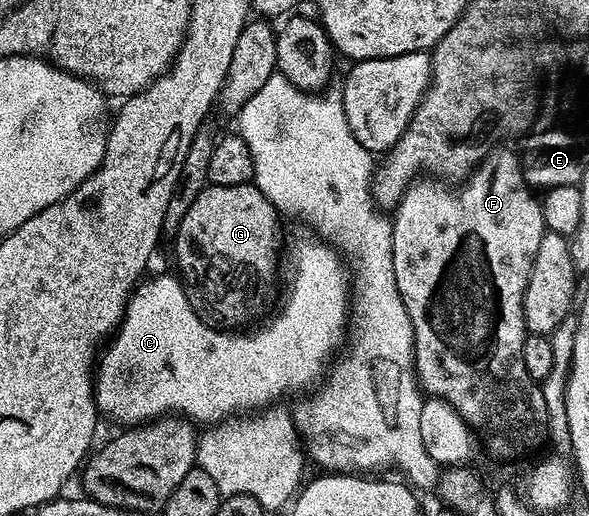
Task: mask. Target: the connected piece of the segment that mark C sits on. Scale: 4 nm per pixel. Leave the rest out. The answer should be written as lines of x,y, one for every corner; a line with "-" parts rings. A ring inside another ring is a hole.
309,236
300,238
294,245
294,278
290,281
290,290
286,293
286,302
283,303
282,310
271,319
270,325
256,330
255,333
238,333
242,331
221,333
220,330
205,325
202,322
205,320
190,305
190,301
186,297
186,290
177,276
154,277
151,281
143,280
131,293
130,300
126,303
126,312
116,332
109,338
109,341
111,340
110,346
106,350
104,350
105,348
101,350
100,360
96,365
96,380
92,385
97,412
101,416
103,413
104,416
119,421
122,427
137,427
167,415
181,415
191,423
197,423
199,426
202,424
202,427
210,427
215,423
225,422
235,415
242,415
247,411
261,411
267,406
273,406
275,403
282,401
281,397
285,393
290,393
293,389
306,389
319,376
318,381
327,372
328,366
331,364
330,353
336,352
338,348
340,348
339,350
343,348
342,332
347,332
348,329
348,306
352,301
352,281
351,278
346,278
346,265
338,258
340,256
339,250
317,236

